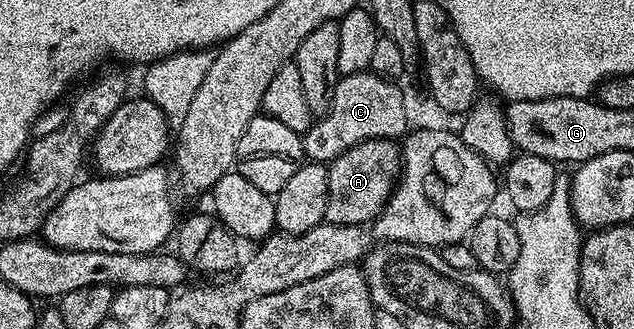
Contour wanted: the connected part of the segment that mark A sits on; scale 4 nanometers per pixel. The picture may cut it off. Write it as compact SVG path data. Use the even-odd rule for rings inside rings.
M366 139L332 159L327 167L329 193L325 205L326 222L336 223L339 227L370 224L391 200L402 169L403 152L394 139Z

